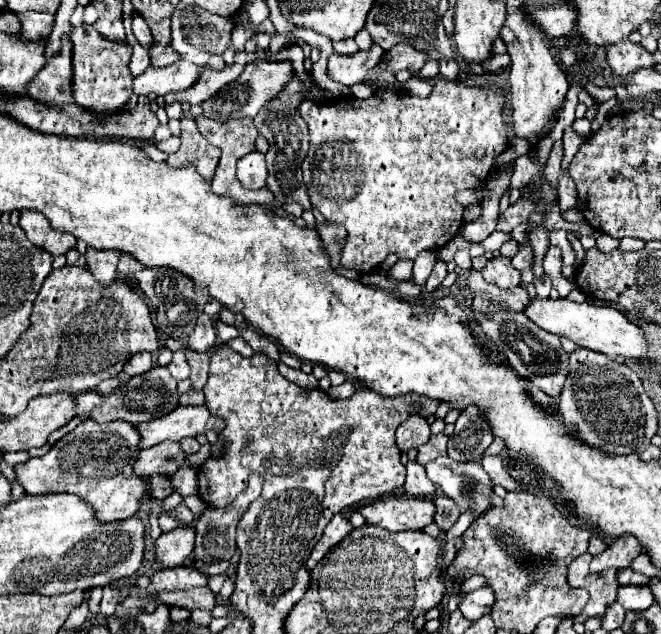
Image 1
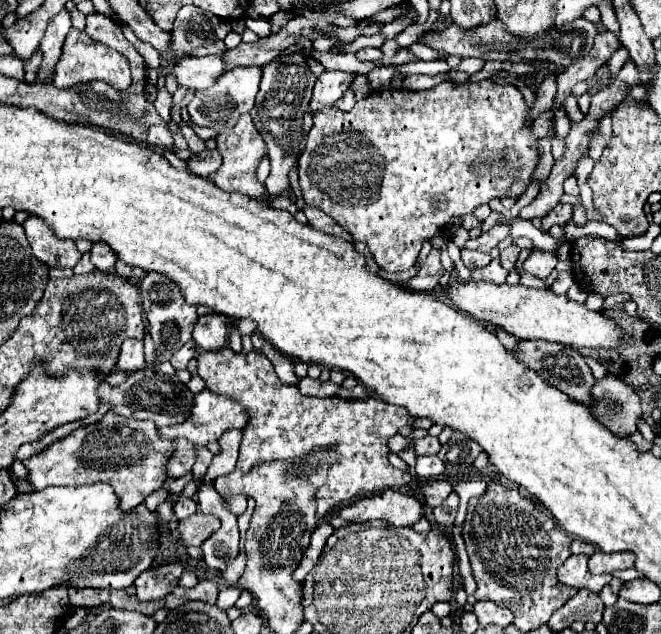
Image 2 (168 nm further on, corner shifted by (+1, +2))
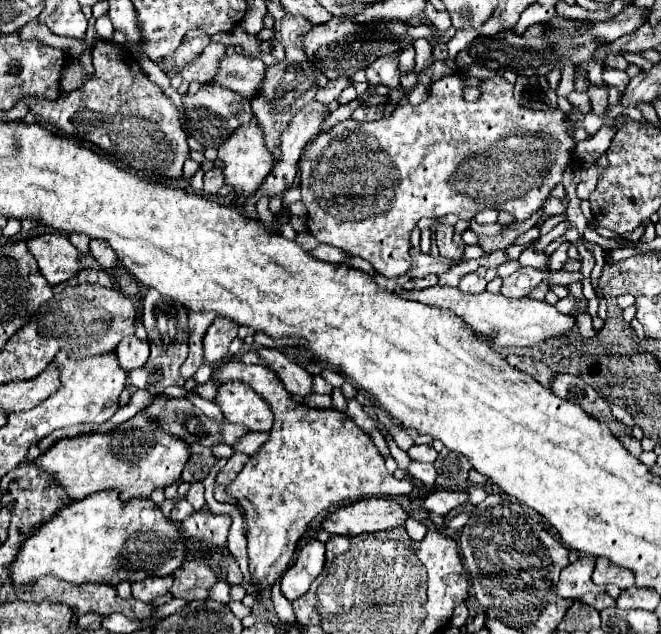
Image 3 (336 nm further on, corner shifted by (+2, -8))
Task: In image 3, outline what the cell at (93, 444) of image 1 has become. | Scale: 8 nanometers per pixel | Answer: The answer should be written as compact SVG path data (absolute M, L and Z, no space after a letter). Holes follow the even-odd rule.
M144 410L108 434L80 434L66 438L36 458L36 466L56 474L68 496L82 500L100 490L118 488L122 500L148 498L154 488L164 488L180 480L182 468L190 458L190 446L178 436L170 436L156 426Z

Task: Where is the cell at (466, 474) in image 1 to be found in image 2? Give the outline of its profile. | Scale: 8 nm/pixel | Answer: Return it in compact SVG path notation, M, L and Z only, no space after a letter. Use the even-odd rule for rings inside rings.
M419 456L415 472L421 478L437 478L443 474L443 462L437 456Z

